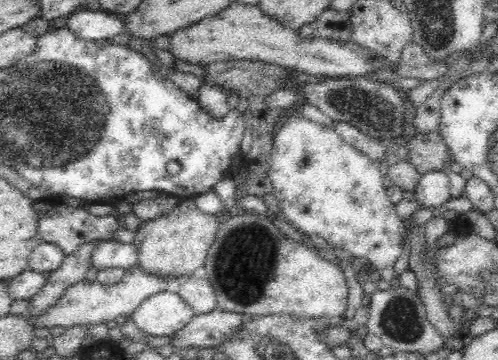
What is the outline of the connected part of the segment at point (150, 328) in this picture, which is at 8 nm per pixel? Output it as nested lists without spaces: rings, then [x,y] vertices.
[[[163,291],[146,298],[131,315],[142,334],[151,337],[174,335],[195,316],[192,307],[178,294]]]

